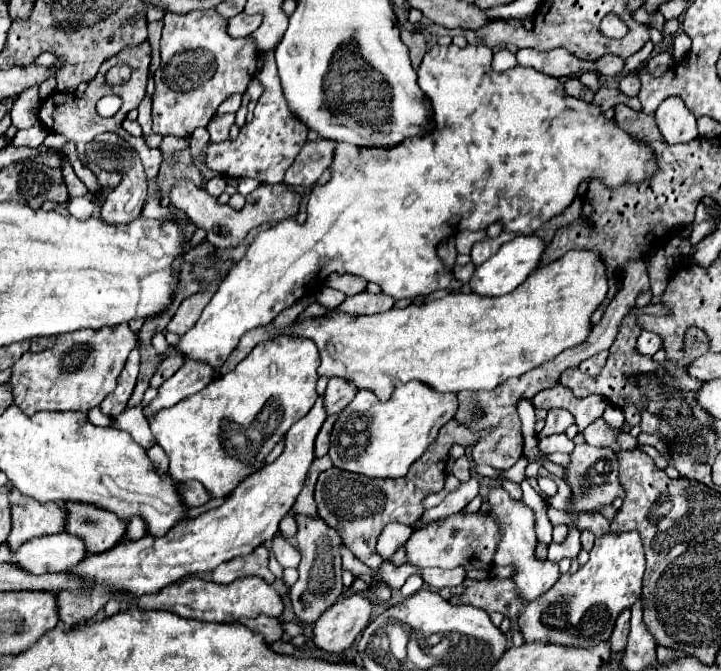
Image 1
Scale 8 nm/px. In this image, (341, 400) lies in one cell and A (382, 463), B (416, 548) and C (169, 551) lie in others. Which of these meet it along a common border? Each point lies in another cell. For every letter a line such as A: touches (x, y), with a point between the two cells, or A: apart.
A: touches (349, 403)
B: apart
C: touches (324, 406)

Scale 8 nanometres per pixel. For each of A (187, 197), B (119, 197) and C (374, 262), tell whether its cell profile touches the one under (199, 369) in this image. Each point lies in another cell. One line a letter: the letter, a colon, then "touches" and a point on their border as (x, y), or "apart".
A: apart
B: apart
C: touches (201, 362)

